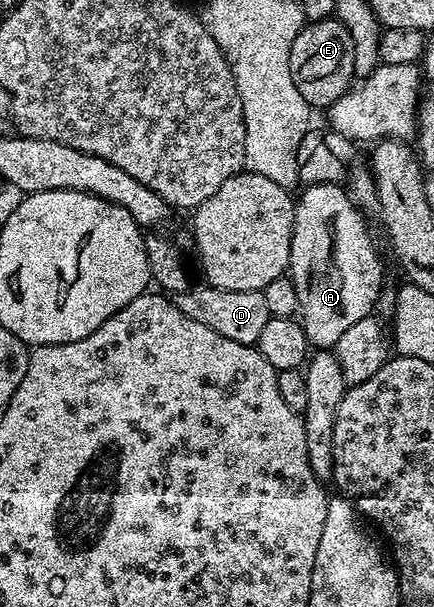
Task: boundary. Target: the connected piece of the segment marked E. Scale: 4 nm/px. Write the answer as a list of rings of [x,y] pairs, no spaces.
[[[334,17],[308,22],[299,32],[289,49],[289,73],[293,85],[312,109],[330,109],[353,85],[353,37],[341,20]]]

